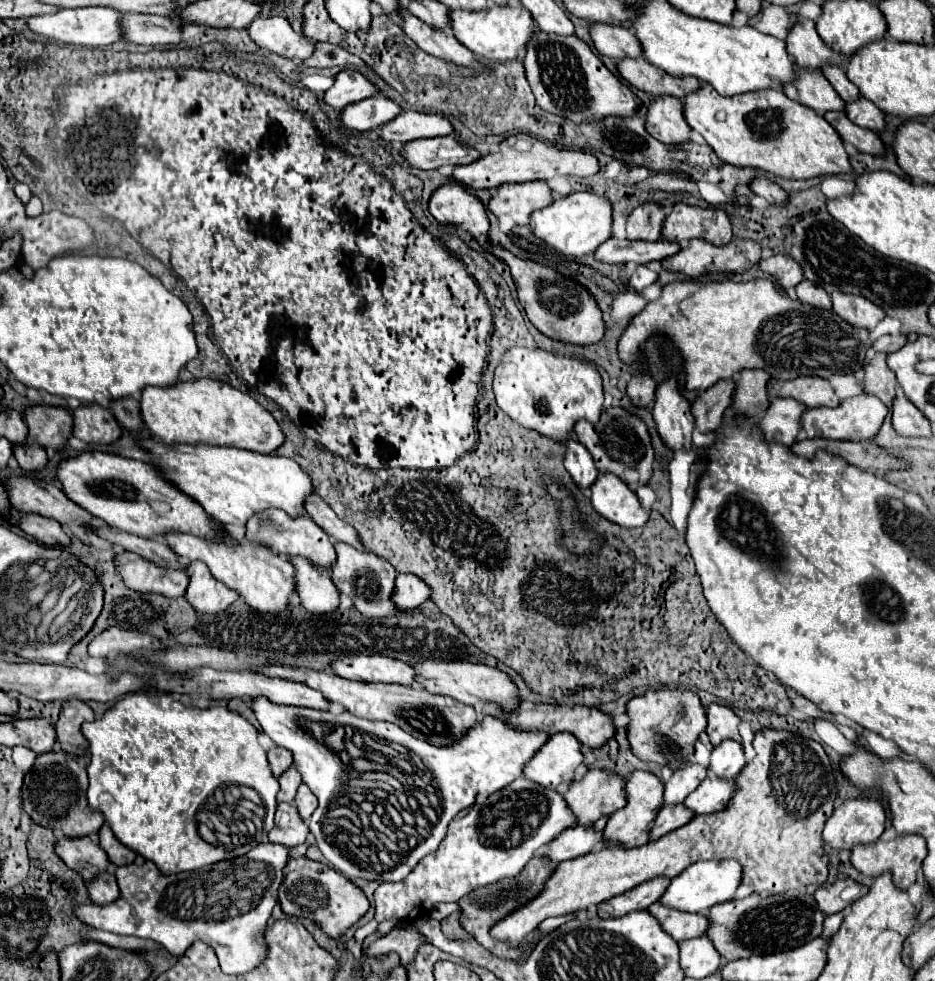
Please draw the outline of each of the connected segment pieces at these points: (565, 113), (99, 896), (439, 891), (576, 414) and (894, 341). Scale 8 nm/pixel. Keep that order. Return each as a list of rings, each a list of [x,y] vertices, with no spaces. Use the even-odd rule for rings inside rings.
[[[535,29],[527,41],[525,55],[525,77],[531,85],[535,101],[541,109],[571,119],[575,123],[603,119],[605,115],[633,115],[637,97],[633,91],[623,85],[601,61],[593,55],[591,47],[575,35],[559,37],[555,33],[545,33]]]
[[[111,873],[95,875],[95,879],[85,881],[85,887],[87,887],[91,901],[97,905],[107,905],[119,897],[119,887],[117,887],[115,875]]]
[[[519,777],[511,785],[489,795],[487,801],[473,805],[463,817],[455,817],[449,823],[445,841],[441,841],[435,853],[423,857],[407,879],[399,883],[381,883],[375,891],[375,919],[379,923],[391,917],[411,921],[419,915],[427,915],[435,903],[459,901],[467,891],[479,885],[513,877],[541,847],[575,825],[577,817],[567,807],[563,795]]]
[[[511,347],[501,357],[495,379],[493,393],[497,405],[519,425],[535,429],[551,439],[567,439],[569,431],[579,419],[591,423],[599,421],[603,405],[601,375],[593,363],[581,361],[577,357],[565,357],[545,349]]]
[[[899,333],[899,335],[883,335],[873,343],[873,349],[883,351],[883,353],[893,353],[893,351],[899,351],[905,343],[907,343],[907,335],[903,335],[903,333]]]

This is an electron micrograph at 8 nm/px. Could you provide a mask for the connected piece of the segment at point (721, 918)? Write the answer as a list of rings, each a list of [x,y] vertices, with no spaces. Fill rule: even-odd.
[[[807,893],[769,895],[769,897],[749,895],[745,899],[735,899],[735,901],[719,903],[719,907],[711,907],[707,917],[711,919],[711,931],[707,931],[707,937],[715,943],[717,951],[727,961],[795,949],[819,937],[825,919],[813,895]]]

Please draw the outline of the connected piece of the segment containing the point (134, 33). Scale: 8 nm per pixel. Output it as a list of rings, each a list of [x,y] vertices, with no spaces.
[[[123,15],[123,37],[131,43],[141,43],[141,45],[177,45],[183,41],[181,37],[183,23],[177,19],[169,17],[159,17],[159,15]]]

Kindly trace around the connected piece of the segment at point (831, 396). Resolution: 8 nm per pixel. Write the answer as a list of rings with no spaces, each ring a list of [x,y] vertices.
[[[797,377],[791,381],[771,379],[769,383],[771,397],[791,397],[805,403],[809,409],[813,407],[837,407],[839,399],[827,379],[819,377]]]

